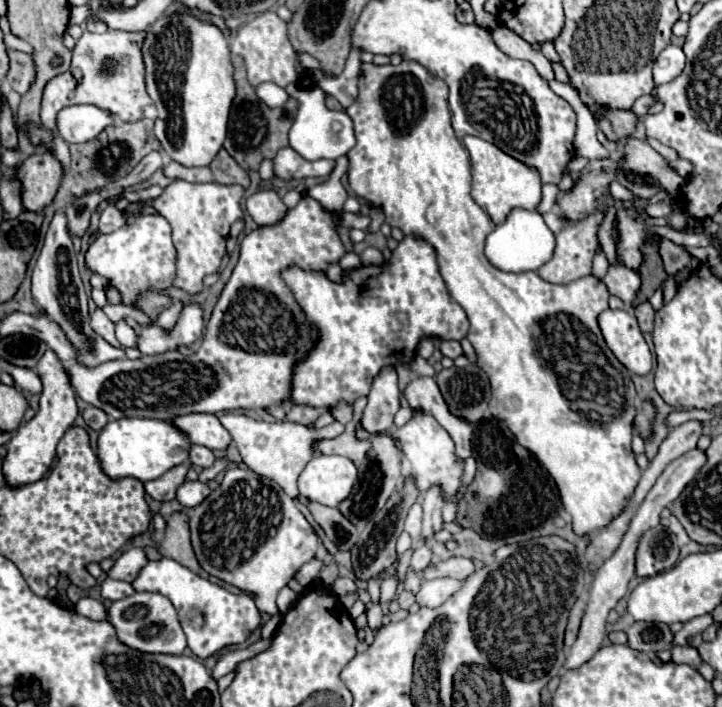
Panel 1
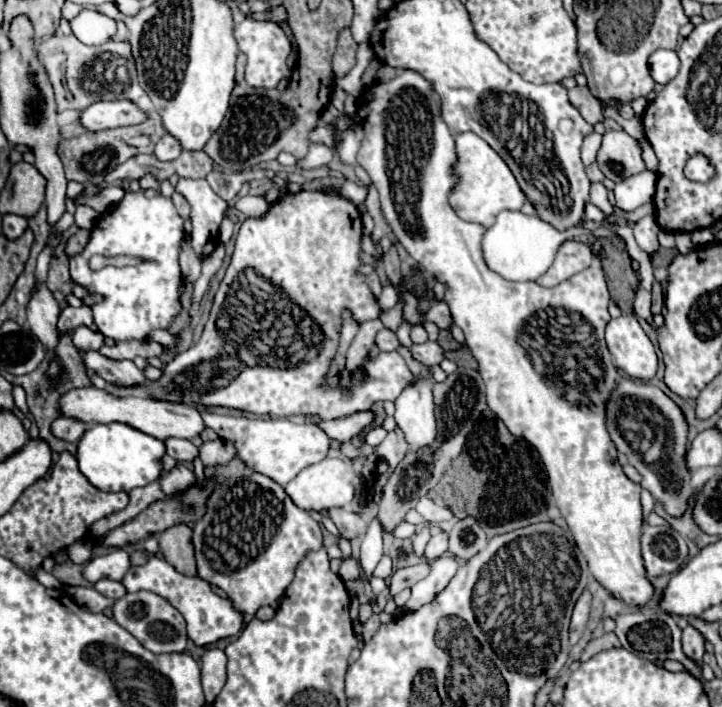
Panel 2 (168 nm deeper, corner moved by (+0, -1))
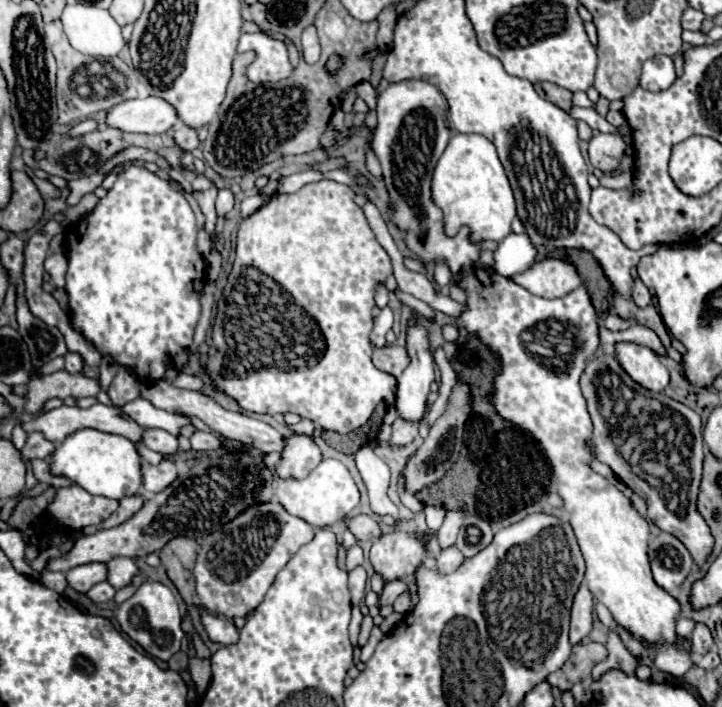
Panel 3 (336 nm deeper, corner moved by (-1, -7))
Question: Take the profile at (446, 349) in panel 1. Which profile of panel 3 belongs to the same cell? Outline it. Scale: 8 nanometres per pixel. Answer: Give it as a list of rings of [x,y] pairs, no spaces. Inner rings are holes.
[[[386,345],[382,349],[376,347],[372,353],[372,363],[380,371],[398,379],[404,371],[404,365],[408,365],[408,355],[404,353],[404,347],[396,347],[396,345]]]

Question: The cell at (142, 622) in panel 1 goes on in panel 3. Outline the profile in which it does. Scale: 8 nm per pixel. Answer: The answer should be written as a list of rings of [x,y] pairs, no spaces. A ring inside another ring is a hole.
[[[144,581],[144,585],[140,585],[140,589],[118,607],[116,621],[118,621],[120,629],[154,659],[168,661],[174,653],[180,651],[184,631],[180,627],[178,603],[174,599],[172,591],[162,583]]]

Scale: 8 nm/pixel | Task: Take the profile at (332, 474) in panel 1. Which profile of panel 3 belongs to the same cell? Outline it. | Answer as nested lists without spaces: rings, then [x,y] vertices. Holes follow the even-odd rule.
[[[322,459],[304,479],[278,479],[276,501],[290,515],[300,517],[314,527],[326,527],[344,519],[360,503],[360,493],[344,463],[338,459]]]

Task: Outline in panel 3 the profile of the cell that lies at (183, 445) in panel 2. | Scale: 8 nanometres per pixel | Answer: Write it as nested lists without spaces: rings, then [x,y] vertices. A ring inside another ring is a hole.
[[[144,429],[142,441],[146,447],[150,447],[152,451],[156,451],[160,455],[170,455],[170,453],[178,451],[176,437],[170,435],[168,431],[162,431],[162,429]]]

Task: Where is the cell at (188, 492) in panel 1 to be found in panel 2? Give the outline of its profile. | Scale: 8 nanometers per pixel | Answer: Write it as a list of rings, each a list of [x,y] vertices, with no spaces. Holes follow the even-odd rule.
[[[181,463],[167,475],[161,475],[161,487],[165,491],[167,497],[173,497],[173,495],[179,495],[183,491],[187,491],[189,487],[193,487],[197,483],[193,471],[189,471],[187,467],[183,467]]]

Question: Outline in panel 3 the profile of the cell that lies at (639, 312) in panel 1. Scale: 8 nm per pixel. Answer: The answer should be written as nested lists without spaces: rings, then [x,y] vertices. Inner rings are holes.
[[[636,277],[636,281],[634,281],[634,293],[632,293],[632,299],[634,299],[634,303],[638,305],[638,307],[646,307],[648,303],[650,303],[650,293],[648,293],[648,287]]]

